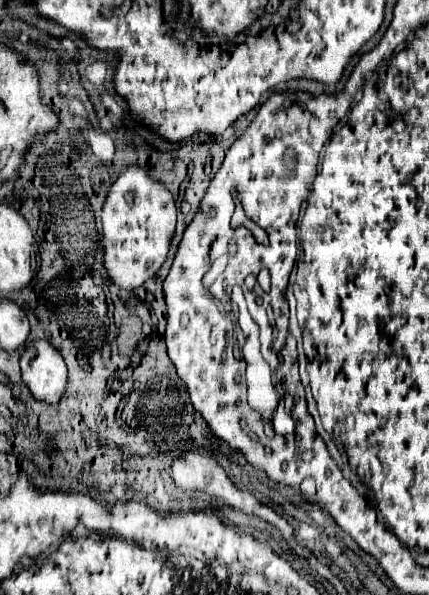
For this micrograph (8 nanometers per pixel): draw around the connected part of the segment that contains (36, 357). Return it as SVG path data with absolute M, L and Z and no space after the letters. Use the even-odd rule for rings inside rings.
M48 340L28 344L20 358L22 382L32 392L34 400L58 406L68 386L68 370L62 356Z

